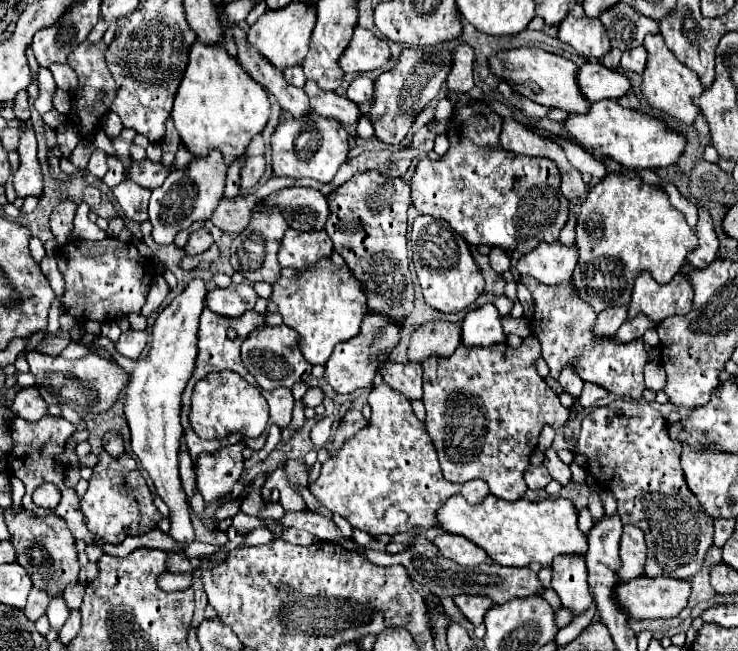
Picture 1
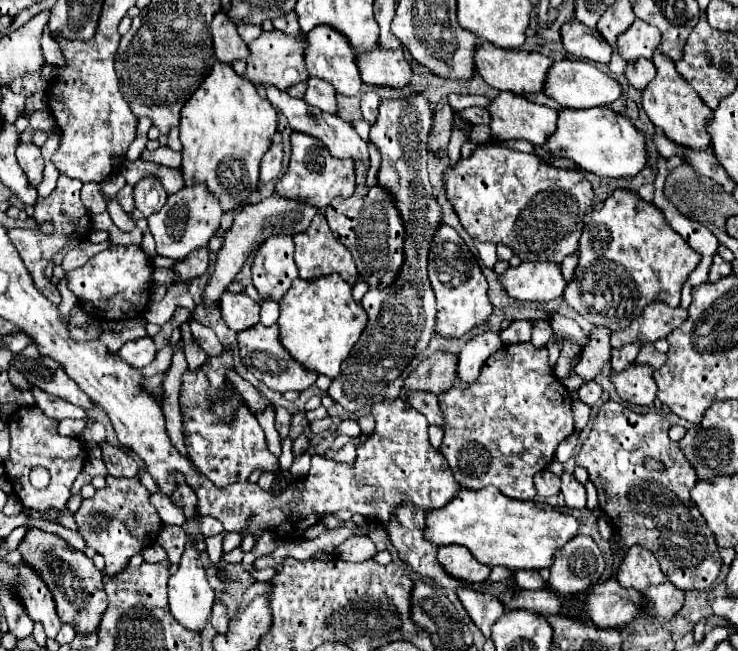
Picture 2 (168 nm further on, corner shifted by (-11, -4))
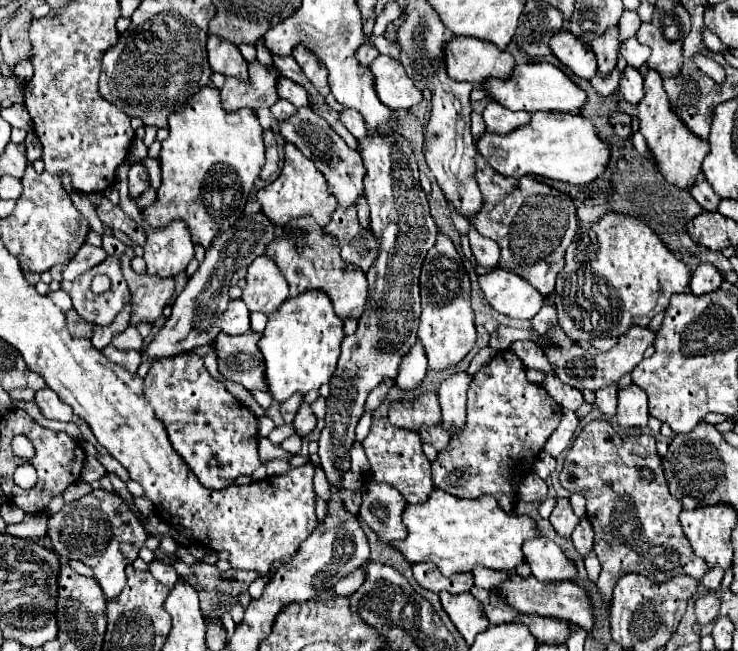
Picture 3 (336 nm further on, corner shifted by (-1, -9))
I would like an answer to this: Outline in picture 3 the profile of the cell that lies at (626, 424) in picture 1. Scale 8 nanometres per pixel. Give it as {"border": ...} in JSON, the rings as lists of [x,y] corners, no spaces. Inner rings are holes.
{"border":[[[606,421],[588,423],[564,459],[560,485],[586,499],[588,521],[596,533],[594,551],[602,563],[596,587],[604,605],[610,605],[614,583],[628,573],[644,573],[656,583],[682,573],[696,581],[702,581],[706,575],[706,563],[694,555],[682,531],[678,519],[682,505],[668,491],[662,459],[656,455],[656,439],[652,435],[622,439]],[[640,469],[650,469],[654,479],[642,479]]]}

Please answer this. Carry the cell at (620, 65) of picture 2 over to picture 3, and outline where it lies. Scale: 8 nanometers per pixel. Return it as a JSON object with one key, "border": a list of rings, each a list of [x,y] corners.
{"border":[[[614,69],[614,73],[608,75],[608,79],[602,79],[600,75],[596,75],[590,83],[602,97],[608,97],[618,87],[618,81],[620,81],[620,73],[618,73],[618,69]]]}

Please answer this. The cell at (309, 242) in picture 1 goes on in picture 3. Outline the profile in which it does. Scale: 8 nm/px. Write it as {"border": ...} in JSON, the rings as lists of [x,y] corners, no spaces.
{"border":[[[302,217],[302,219],[292,221],[292,225],[306,231],[306,247],[302,251],[298,251],[294,247],[294,241],[288,239],[286,235],[280,235],[274,241],[270,241],[264,251],[266,257],[274,259],[282,277],[286,279],[286,283],[290,287],[290,297],[296,297],[296,295],[310,291],[310,289],[320,289],[330,297],[334,313],[340,319],[360,319],[362,311],[366,307],[366,299],[368,299],[368,283],[366,283],[364,271],[342,261],[338,239],[334,239],[332,235],[326,235],[314,223],[314,219]]]}

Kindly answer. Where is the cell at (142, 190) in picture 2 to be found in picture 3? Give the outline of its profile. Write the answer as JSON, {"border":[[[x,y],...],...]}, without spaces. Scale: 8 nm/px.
{"border":[[[132,163],[130,165],[128,179],[130,179],[130,195],[134,195],[134,197],[138,197],[142,191],[146,191],[150,187],[148,171],[142,163]]]}

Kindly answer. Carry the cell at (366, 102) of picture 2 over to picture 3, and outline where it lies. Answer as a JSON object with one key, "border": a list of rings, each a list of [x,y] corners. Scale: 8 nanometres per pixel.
{"border":[[[342,109],[340,111],[340,121],[342,125],[360,141],[366,137],[366,125],[362,123],[362,115],[358,115],[358,111],[354,109]]]}

